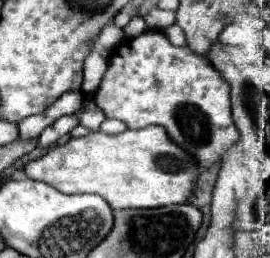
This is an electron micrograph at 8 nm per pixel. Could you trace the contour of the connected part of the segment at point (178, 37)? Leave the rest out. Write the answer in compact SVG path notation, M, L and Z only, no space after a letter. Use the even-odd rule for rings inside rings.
M172 24L172 26L166 30L166 36L168 36L168 40L170 40L174 46L184 46L184 44L186 44L186 36L184 36L182 28L176 26L176 24Z

